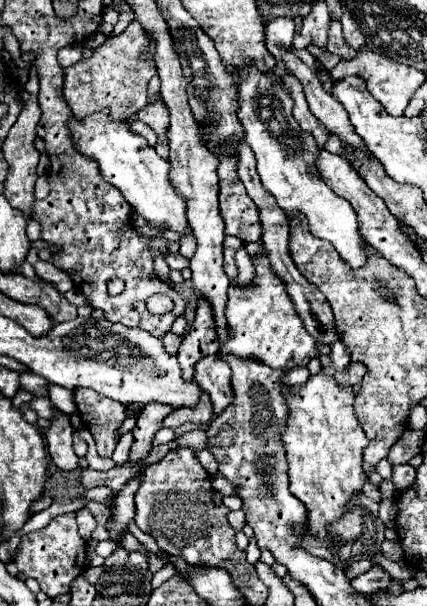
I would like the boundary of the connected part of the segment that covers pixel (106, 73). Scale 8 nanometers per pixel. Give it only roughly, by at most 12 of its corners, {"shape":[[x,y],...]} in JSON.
{"shape":[[135,20],[65,68],[65,100],[129,120],[157,74]]}

